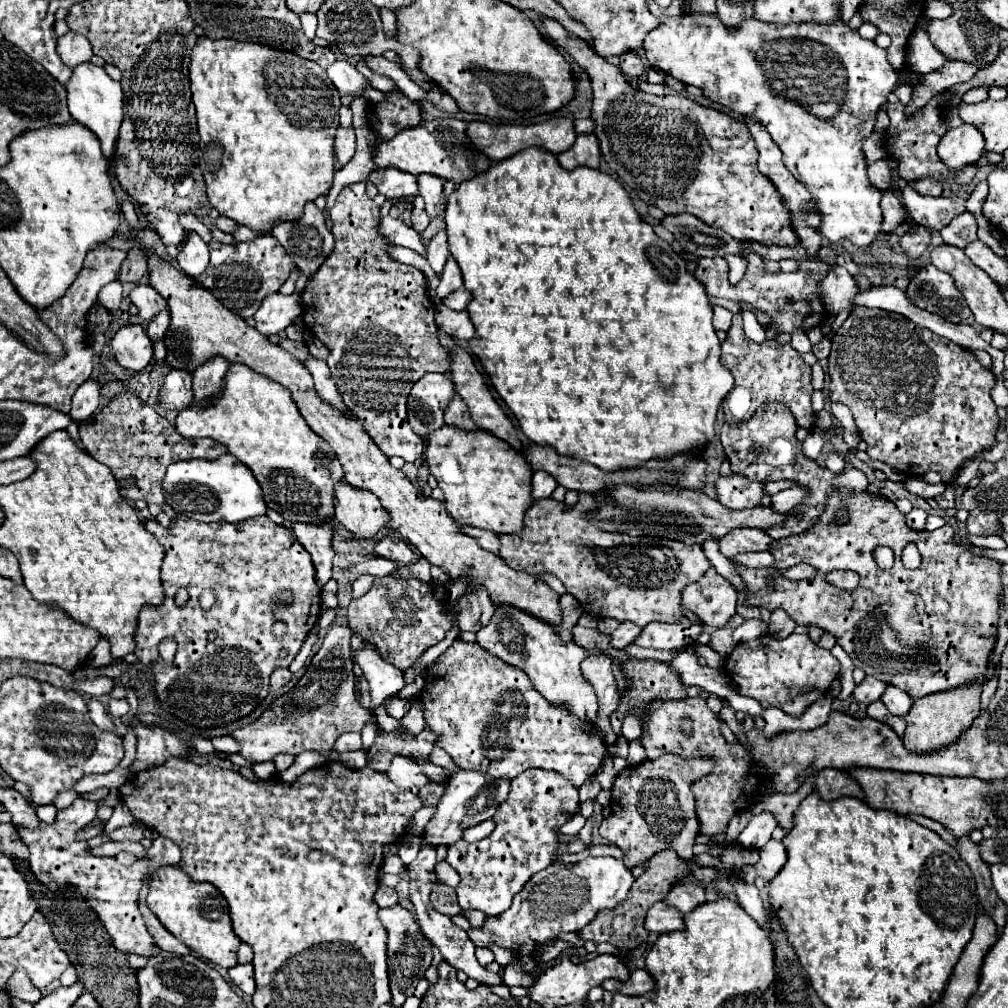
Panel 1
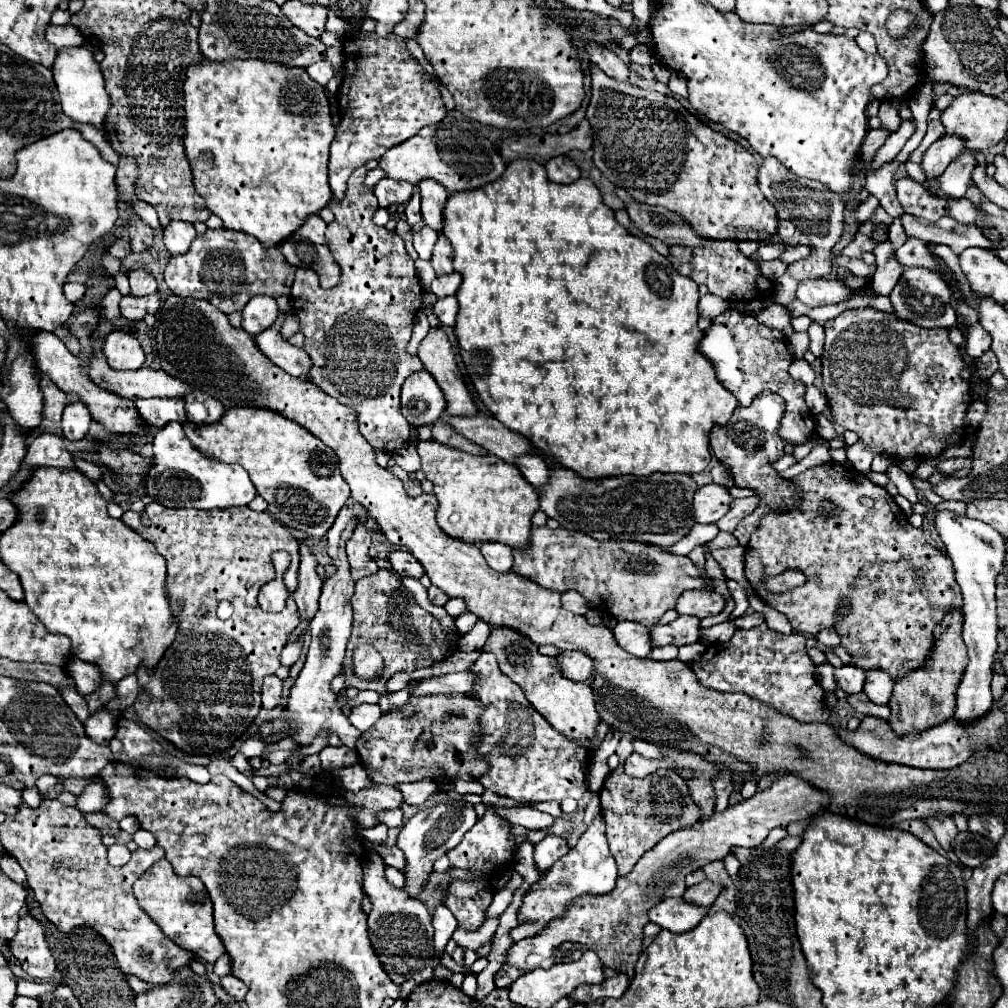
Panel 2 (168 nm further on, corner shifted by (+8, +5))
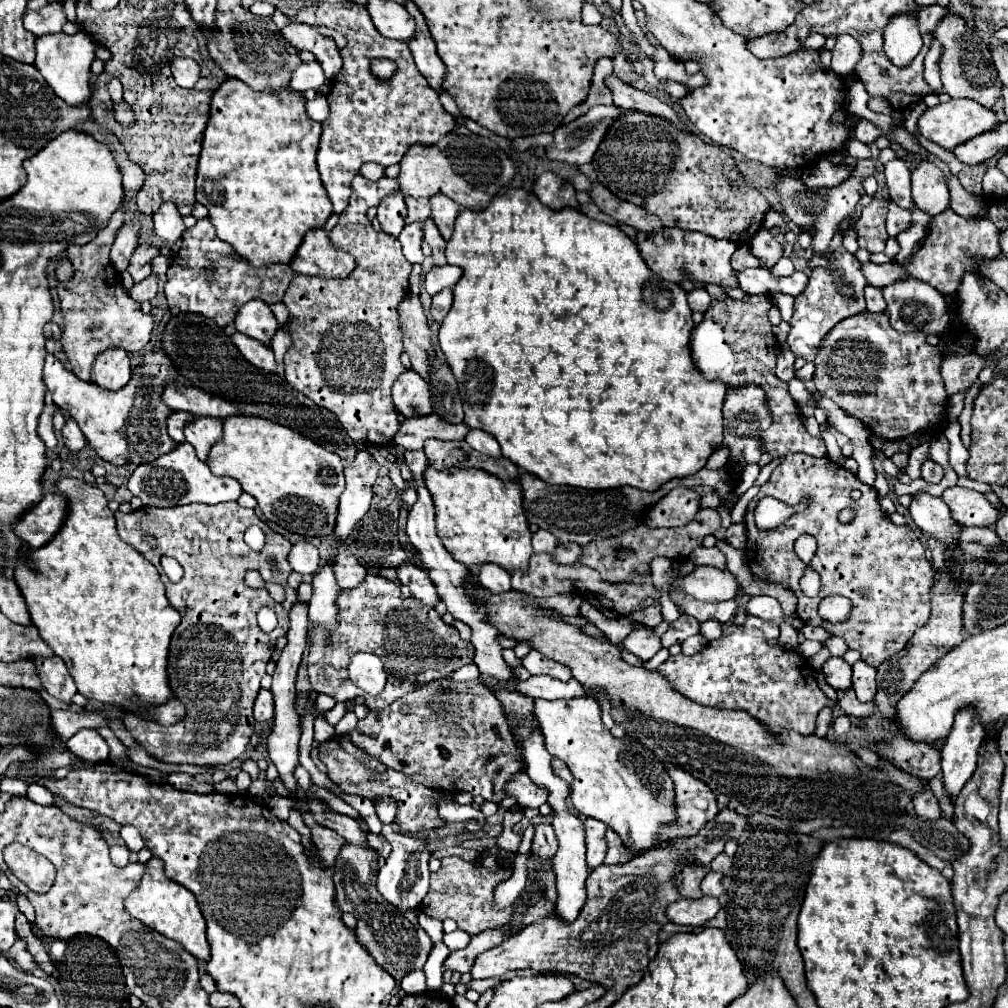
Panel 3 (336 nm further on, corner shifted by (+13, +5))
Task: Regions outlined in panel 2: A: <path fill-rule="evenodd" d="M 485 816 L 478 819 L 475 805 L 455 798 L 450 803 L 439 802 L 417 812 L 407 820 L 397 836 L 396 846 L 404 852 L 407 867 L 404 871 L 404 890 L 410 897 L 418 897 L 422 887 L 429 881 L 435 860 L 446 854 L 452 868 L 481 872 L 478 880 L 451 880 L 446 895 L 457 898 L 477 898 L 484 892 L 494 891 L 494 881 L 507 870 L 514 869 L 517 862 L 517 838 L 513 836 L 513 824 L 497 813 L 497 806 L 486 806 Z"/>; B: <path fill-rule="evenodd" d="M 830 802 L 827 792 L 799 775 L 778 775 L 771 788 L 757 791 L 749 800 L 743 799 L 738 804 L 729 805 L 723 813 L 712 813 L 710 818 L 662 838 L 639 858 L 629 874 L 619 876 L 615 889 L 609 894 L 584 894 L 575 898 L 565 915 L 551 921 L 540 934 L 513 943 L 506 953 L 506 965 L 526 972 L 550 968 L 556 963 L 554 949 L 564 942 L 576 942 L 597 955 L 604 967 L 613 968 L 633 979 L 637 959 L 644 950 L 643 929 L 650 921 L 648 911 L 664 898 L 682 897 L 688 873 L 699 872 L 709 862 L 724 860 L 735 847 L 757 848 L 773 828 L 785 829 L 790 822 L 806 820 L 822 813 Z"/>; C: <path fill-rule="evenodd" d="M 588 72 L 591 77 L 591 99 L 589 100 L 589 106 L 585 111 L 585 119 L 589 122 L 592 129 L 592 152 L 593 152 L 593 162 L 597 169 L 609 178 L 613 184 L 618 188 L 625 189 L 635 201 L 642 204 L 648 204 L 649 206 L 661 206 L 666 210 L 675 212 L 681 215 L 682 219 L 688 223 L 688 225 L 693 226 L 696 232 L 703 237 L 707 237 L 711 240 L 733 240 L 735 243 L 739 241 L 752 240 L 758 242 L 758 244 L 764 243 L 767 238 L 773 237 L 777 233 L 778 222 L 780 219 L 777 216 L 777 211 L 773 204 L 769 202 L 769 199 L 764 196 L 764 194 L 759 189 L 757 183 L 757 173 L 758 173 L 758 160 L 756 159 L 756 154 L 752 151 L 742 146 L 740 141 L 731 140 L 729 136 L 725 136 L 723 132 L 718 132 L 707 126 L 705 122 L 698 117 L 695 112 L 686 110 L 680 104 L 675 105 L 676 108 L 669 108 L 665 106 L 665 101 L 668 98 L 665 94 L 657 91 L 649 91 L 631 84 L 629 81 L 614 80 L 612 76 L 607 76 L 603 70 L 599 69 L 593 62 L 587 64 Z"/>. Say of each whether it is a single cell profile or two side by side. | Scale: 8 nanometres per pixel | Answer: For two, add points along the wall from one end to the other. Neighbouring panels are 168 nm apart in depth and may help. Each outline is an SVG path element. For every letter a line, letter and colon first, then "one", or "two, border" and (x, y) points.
A: two, border (477, 818), (460, 841), (445, 853)
B: one
C: one

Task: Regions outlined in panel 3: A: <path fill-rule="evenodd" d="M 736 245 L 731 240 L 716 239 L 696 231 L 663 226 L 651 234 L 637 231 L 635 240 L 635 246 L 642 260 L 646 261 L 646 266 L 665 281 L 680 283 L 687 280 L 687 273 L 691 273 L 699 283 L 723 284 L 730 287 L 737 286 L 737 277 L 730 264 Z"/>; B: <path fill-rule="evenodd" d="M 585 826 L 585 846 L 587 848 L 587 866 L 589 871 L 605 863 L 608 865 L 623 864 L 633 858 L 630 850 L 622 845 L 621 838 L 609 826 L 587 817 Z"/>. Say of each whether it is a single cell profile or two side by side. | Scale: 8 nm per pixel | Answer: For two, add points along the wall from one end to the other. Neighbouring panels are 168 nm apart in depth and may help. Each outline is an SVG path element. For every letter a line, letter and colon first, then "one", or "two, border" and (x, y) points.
A: one
B: two, border (608, 828), (605, 834), (607, 850), (604, 862)

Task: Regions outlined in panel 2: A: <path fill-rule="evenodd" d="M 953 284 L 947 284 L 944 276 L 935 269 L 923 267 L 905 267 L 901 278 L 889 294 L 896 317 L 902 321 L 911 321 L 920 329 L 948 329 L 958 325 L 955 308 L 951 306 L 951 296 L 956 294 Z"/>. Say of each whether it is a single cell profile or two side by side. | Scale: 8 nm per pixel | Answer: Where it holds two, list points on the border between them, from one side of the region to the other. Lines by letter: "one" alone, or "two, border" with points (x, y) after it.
A: one

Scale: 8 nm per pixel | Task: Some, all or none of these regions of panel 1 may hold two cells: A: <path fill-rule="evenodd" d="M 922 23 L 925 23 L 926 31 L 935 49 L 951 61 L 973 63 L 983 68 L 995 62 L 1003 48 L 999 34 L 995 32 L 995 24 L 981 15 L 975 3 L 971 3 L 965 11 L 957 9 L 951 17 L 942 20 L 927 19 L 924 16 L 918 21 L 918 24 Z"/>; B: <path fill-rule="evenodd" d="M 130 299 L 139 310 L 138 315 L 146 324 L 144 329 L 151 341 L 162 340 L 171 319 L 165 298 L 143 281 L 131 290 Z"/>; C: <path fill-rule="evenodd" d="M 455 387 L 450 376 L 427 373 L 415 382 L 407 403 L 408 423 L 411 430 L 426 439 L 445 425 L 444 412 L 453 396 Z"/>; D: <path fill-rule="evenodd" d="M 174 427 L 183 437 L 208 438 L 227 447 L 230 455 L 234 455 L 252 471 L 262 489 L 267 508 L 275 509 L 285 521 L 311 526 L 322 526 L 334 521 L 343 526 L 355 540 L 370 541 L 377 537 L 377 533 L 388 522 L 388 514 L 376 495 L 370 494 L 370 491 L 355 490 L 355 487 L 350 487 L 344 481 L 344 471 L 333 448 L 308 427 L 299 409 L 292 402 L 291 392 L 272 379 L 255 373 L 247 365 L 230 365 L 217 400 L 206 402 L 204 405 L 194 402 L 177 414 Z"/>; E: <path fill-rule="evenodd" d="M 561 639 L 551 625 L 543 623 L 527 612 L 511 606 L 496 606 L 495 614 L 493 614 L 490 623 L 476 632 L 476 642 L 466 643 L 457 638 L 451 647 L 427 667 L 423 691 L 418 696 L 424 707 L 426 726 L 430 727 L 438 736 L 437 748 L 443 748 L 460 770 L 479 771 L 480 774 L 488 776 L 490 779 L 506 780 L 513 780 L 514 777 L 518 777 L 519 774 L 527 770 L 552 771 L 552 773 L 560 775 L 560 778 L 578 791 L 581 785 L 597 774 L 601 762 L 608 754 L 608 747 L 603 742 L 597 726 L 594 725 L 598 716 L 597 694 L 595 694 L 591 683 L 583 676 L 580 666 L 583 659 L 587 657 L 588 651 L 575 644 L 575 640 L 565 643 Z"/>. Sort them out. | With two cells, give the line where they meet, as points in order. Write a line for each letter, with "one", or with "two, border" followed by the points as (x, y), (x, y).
A: one
B: two, border (167, 308), (161, 308), (145, 323)
C: one
D: two, border (343, 481), (340, 480), (334, 486), (333, 520)
E: two, border (476, 641), (490, 654), (521, 670), (552, 705), (562, 706), (573, 717), (593, 724)

